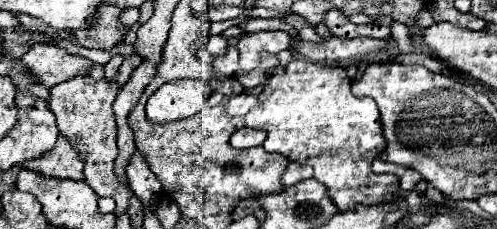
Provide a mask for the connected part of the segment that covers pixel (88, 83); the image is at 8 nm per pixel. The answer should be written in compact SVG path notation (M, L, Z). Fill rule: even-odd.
M90 75L74 77L70 81L64 81L50 89L50 103L48 107L56 115L56 123L60 133L84 155L86 167L86 183L100 195L100 197L112 197L116 201L114 213L124 213L128 209L128 199L132 191L118 183L114 173L114 159L118 155L116 145L116 121L112 103L120 91L120 85L116 81L108 79L92 79Z

